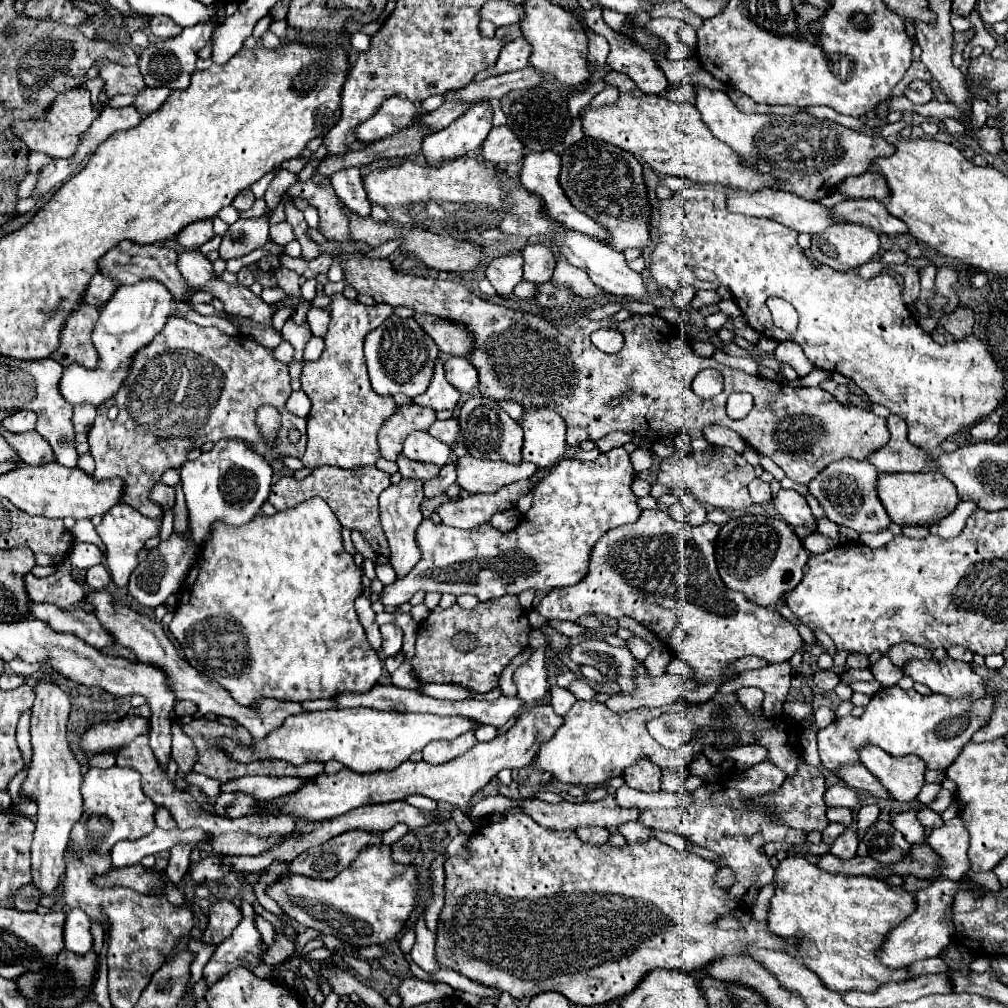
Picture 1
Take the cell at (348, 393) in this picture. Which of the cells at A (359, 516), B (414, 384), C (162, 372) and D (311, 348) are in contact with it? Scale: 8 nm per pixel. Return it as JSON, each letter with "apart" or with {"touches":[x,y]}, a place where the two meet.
{"A":{"touches":[343,467]},"B":{"touches":[365,359]},"C":{"touches":[306,438]},"D":{"touches":[321,353]}}

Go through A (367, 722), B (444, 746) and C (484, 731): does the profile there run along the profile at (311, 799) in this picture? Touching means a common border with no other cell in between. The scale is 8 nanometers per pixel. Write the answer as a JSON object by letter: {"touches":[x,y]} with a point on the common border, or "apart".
{"A":{"touches":[376,770]},"B":{"touches":[449,760]},"C":{"touches":[488,740]}}

